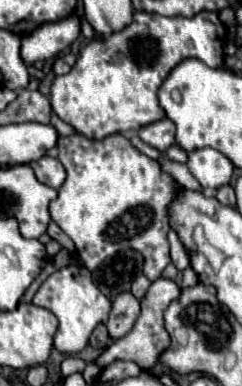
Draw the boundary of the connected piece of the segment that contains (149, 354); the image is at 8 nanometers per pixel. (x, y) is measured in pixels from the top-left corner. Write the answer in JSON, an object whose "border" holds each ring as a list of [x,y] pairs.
{"border":[[[162,277],[156,279],[156,281],[150,285],[150,289],[148,289],[148,293],[144,295],[144,299],[140,301],[140,303],[142,303],[142,313],[140,313],[136,325],[132,327],[132,331],[126,333],[122,339],[114,341],[114,343],[96,359],[96,363],[98,363],[100,367],[106,367],[106,365],[110,365],[112,361],[124,359],[124,361],[134,361],[140,369],[150,369],[154,363],[158,363],[160,353],[162,353],[162,351],[168,347],[168,343],[170,343],[168,331],[164,329],[164,323],[162,323],[162,315],[164,315],[168,303],[178,297],[178,291],[180,291],[180,287],[178,287],[174,281],[162,279]]]}

